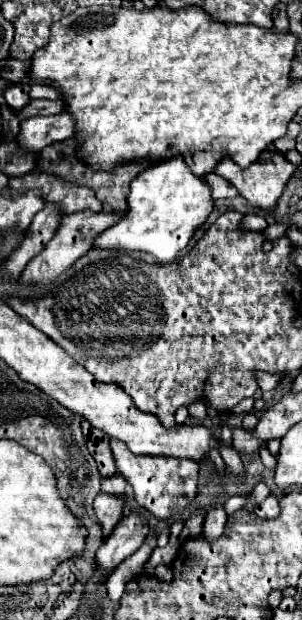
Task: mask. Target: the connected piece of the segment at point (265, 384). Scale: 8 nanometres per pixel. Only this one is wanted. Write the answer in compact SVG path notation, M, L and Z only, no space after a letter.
M255 371L255 379L257 379L261 391L269 391L269 389L273 389L281 381L281 375L271 375L271 373L265 373L265 371Z

